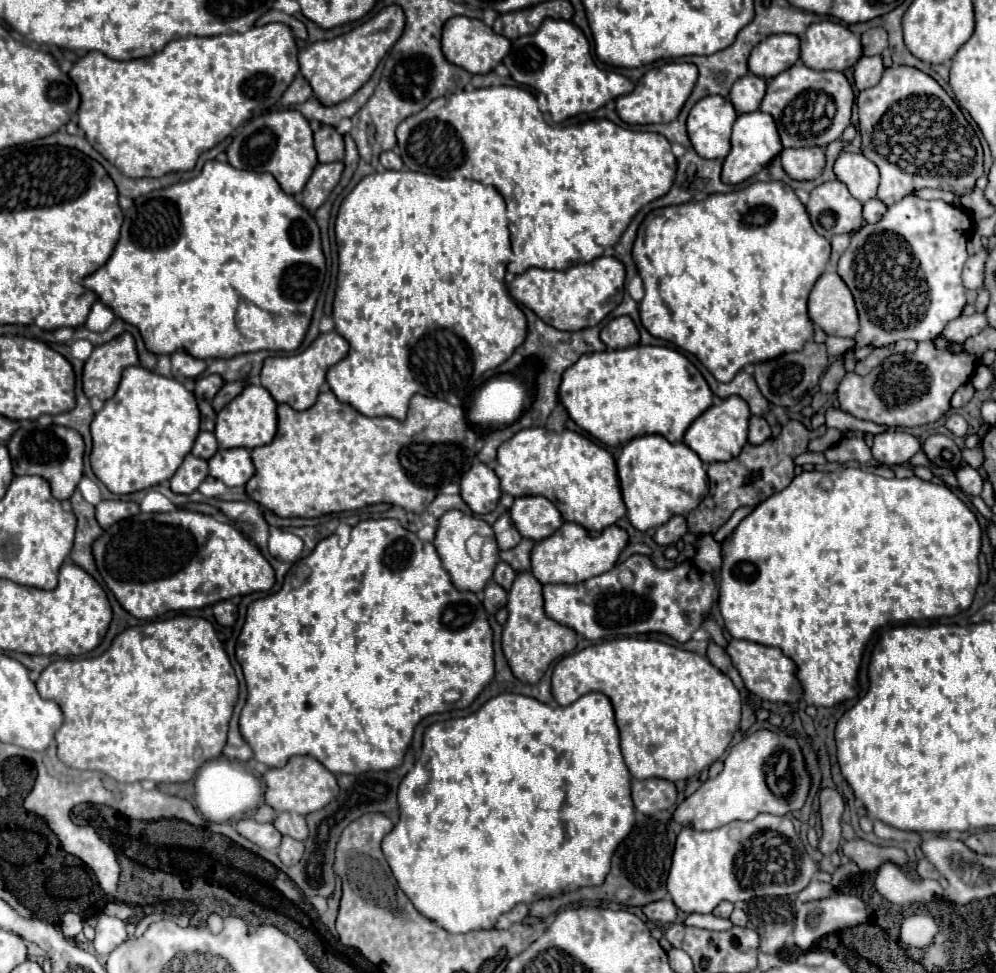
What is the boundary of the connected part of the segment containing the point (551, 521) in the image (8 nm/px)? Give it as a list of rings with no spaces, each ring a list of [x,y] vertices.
[[[544,496],[514,498],[514,504],[508,510],[508,514],[520,530],[520,534],[530,540],[548,538],[548,534],[556,532],[564,522],[556,506],[548,502],[548,498]]]

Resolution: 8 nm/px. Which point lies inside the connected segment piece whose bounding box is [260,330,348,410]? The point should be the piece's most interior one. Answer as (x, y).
(295, 380)

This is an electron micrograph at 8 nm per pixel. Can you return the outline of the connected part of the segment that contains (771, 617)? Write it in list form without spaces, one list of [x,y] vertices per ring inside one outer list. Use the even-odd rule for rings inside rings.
[[[840,468],[834,472],[802,472],[794,476],[794,480],[780,492],[772,494],[772,498],[758,504],[752,514],[748,514],[734,532],[722,542],[722,566],[718,576],[718,610],[724,620],[726,630],[732,638],[750,640],[764,646],[780,648],[788,658],[796,664],[796,678],[804,688],[804,702],[812,706],[834,706],[838,702],[854,698],[856,692],[856,676],[862,660],[862,650],[872,636],[872,632],[890,622],[906,622],[906,620],[928,620],[954,616],[966,610],[972,604],[974,590],[980,580],[978,554],[980,554],[980,526],[974,512],[948,488],[932,481],[912,478],[882,478],[872,472],[864,472],[860,468]],[[822,478],[832,480],[832,488],[822,488]]]

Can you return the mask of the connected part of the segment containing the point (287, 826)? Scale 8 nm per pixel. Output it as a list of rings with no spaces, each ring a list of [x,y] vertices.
[[[280,812],[278,818],[274,820],[274,826],[280,834],[290,836],[294,840],[304,840],[308,836],[308,826],[304,816],[296,814],[296,812]]]

